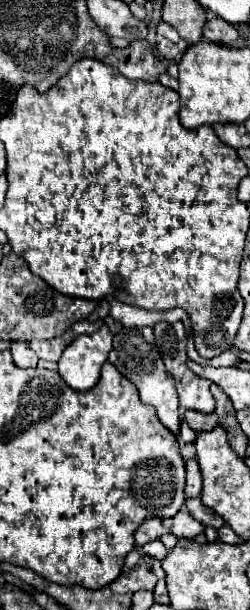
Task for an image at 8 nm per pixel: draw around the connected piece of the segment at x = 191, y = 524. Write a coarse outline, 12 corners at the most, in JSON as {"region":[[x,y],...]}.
{"region":[[178,511],[162,519],[164,527],[180,537],[194,539],[204,533],[204,525],[196,523],[188,511]]}

